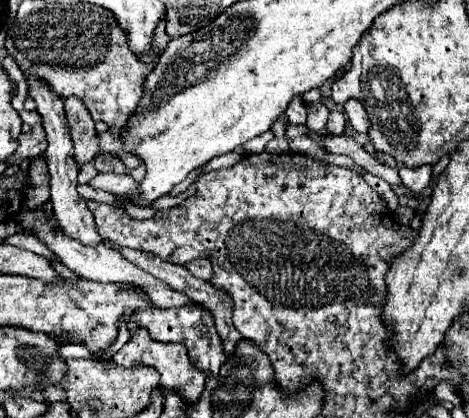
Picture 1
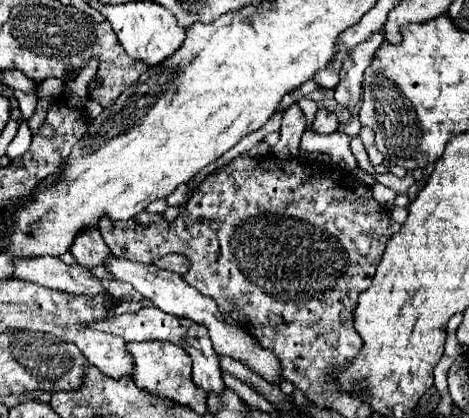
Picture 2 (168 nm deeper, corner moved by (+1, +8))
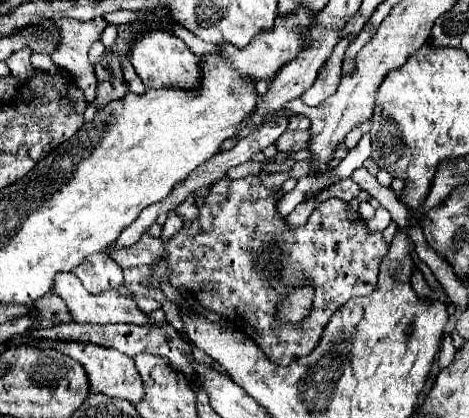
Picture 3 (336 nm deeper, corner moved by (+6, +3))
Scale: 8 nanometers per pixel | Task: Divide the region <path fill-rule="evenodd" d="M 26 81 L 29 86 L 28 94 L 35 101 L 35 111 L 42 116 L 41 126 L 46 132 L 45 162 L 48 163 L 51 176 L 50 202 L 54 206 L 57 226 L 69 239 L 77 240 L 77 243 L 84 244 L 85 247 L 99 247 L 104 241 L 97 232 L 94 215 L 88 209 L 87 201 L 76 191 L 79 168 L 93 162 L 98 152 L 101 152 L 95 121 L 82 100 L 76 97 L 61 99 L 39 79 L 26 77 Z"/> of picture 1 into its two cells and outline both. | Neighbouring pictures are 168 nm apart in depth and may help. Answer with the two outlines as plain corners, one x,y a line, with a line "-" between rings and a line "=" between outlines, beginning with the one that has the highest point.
26,77
28,94
35,101
35,111
42,116
42,124
46,132
47,148
45,150
45,162
48,163
50,181
50,202
52,203
54,216
58,220
59,230
69,239
77,240
77,243
85,247
99,247
103,238
97,232
94,215
88,209
87,201
80,197
77,188
79,167
76,165
74,146
71,139
70,127
64,110
63,99
56,93
49,91
45,83
35,78
=
76,97
63,99
67,122
70,127
77,167
93,162
98,152
99,134
95,129
95,121
85,108
84,102

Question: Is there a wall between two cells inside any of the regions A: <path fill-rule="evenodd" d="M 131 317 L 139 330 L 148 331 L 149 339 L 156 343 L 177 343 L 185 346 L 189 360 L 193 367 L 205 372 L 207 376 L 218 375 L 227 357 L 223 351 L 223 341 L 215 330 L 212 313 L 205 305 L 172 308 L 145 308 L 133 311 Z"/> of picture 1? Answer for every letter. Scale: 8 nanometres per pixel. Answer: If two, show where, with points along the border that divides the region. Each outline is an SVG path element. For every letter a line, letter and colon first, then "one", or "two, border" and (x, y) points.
A: one

